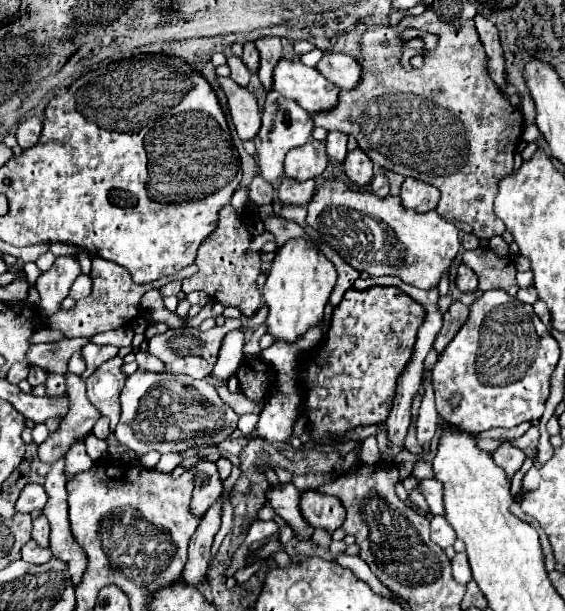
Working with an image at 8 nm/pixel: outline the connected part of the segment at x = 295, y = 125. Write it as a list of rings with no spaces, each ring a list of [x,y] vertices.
[[[272,91],[268,95],[266,105],[264,105],[264,111],[262,111],[262,127],[260,127],[258,137],[254,139],[256,149],[258,149],[256,159],[258,159],[258,165],[260,165],[262,177],[268,183],[272,183],[272,181],[276,181],[276,179],[282,177],[286,153],[290,149],[294,149],[294,147],[300,147],[300,145],[308,143],[308,139],[312,135],[312,129],[314,129],[312,115],[306,113],[296,101],[282,97],[278,91]]]

